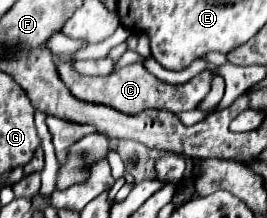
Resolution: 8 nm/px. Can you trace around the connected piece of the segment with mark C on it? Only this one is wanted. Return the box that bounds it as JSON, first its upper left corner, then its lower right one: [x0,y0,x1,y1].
[54,57,212,115]

